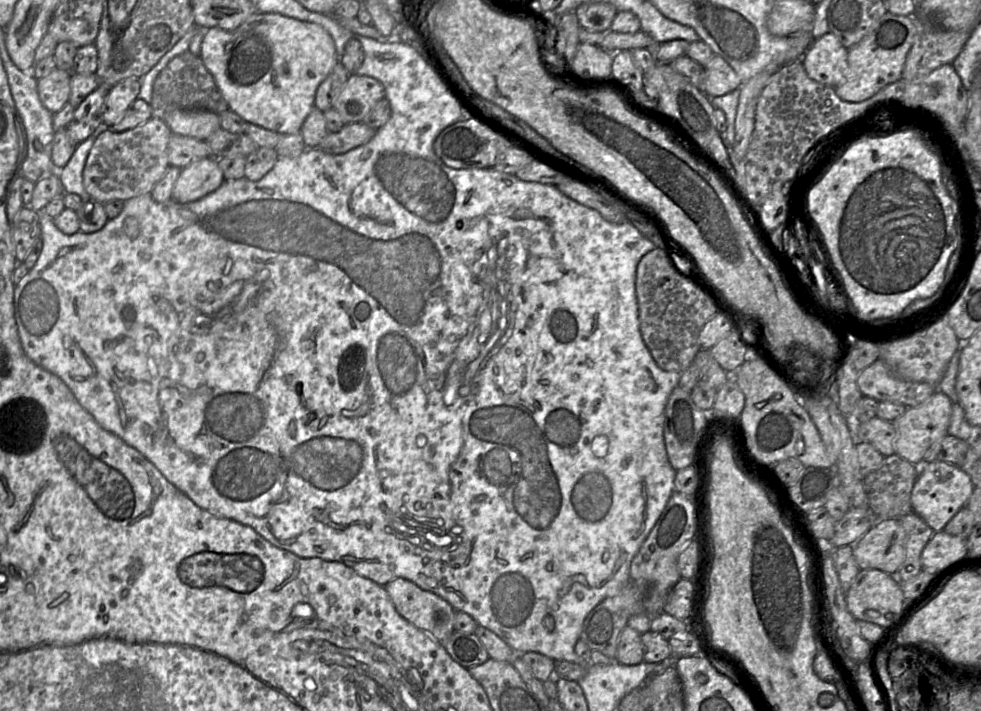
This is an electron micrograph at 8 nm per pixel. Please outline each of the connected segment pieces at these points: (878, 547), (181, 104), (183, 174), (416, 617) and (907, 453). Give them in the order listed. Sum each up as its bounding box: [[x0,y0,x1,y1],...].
[[853,518,905,576],[150,51,229,120],[171,158,223,204],[384,578,456,642],[892,390,953,466]]

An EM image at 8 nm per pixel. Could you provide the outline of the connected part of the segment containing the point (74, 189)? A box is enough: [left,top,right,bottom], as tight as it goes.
[58,134,96,201]

